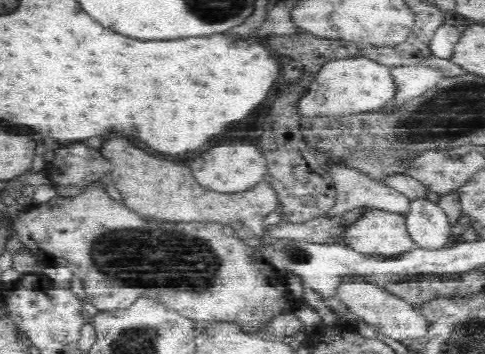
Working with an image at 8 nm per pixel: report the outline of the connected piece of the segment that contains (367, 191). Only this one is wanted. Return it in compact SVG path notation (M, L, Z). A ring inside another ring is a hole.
M336 166L328 169L337 190L335 206L329 214L344 214L360 206L401 214L411 209L412 200L384 182L372 180L351 168Z

